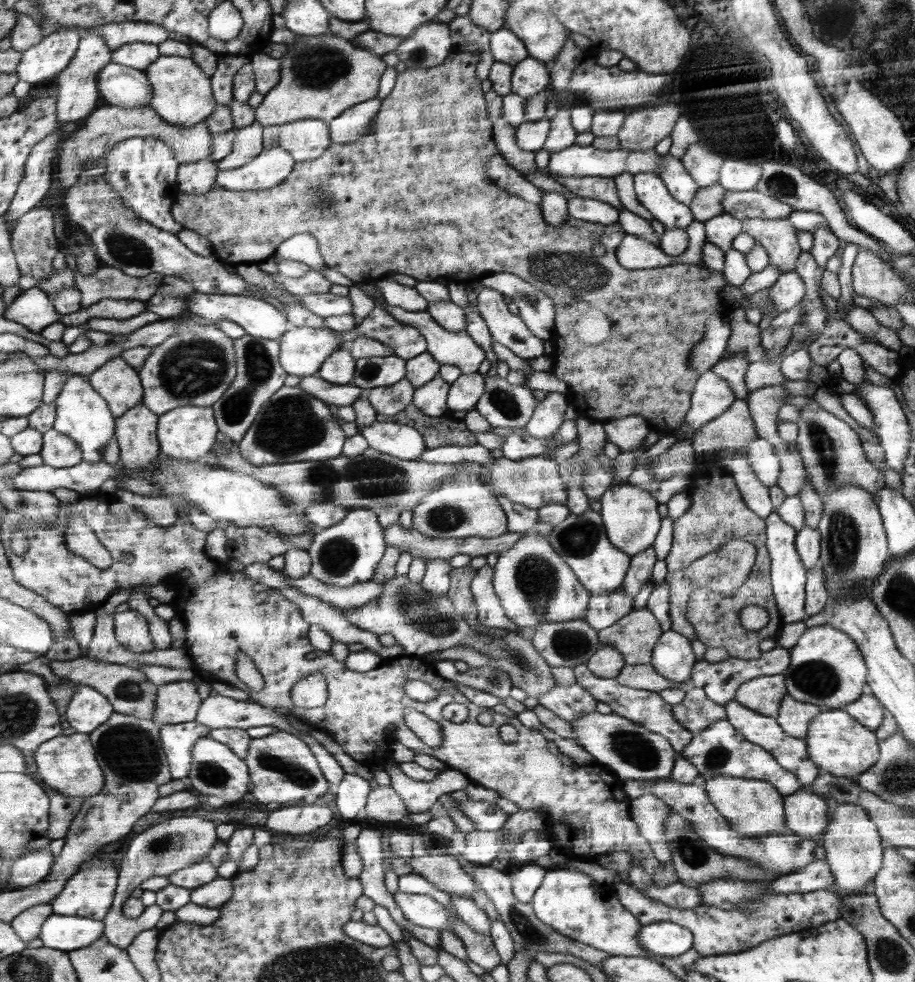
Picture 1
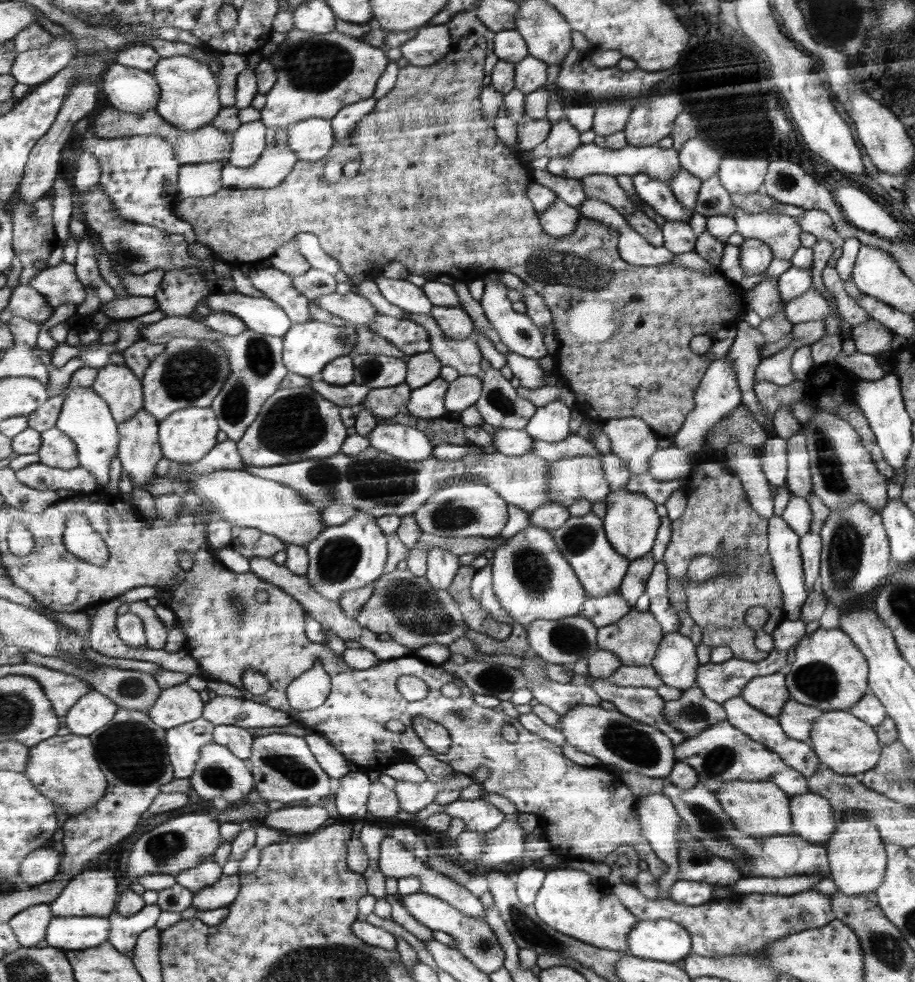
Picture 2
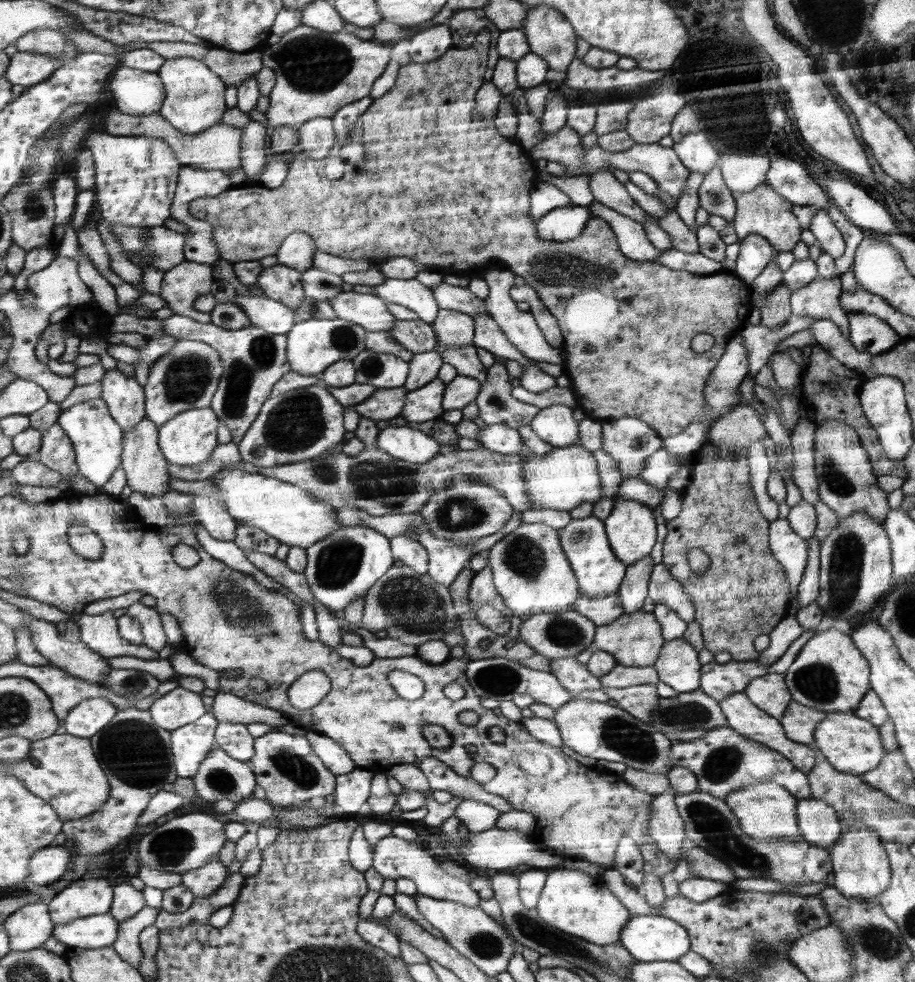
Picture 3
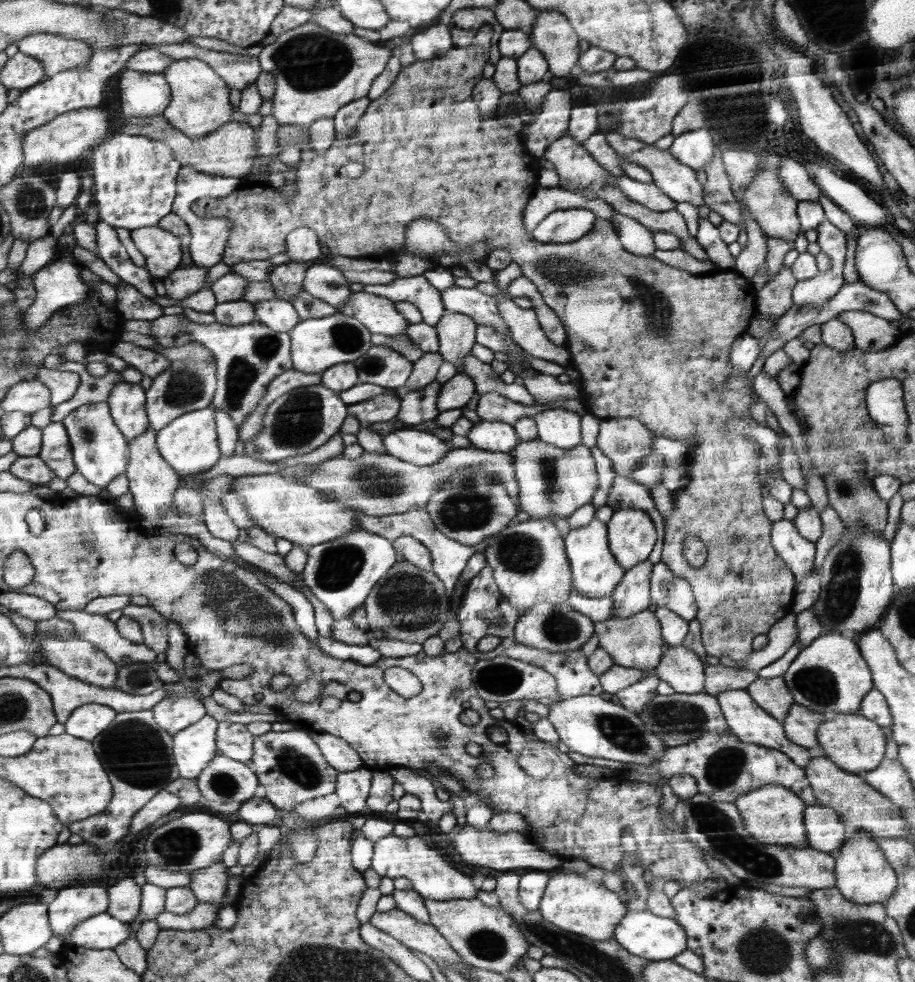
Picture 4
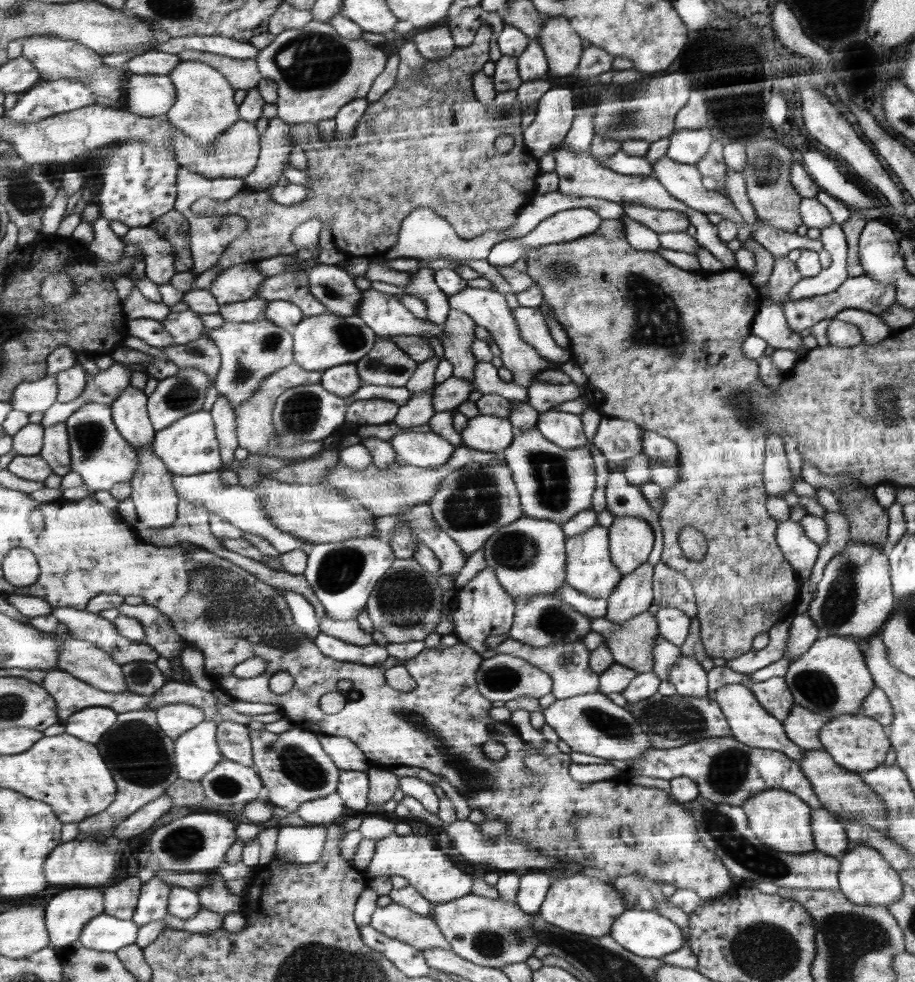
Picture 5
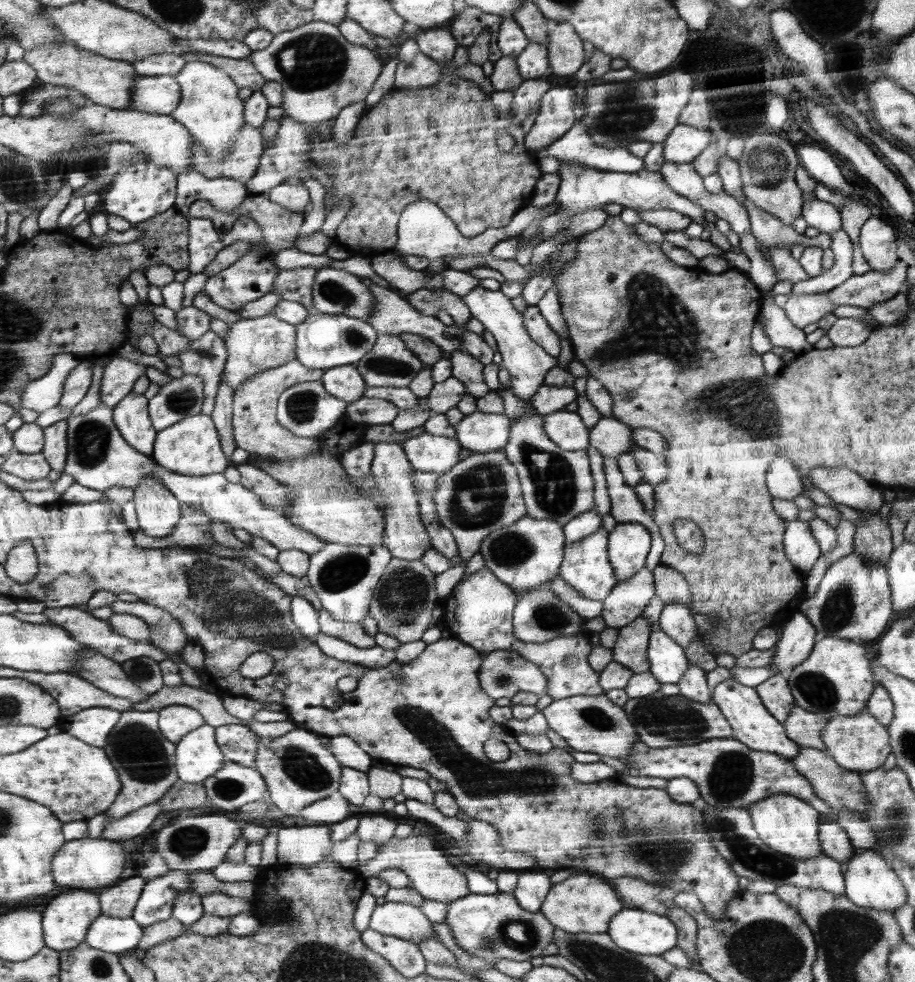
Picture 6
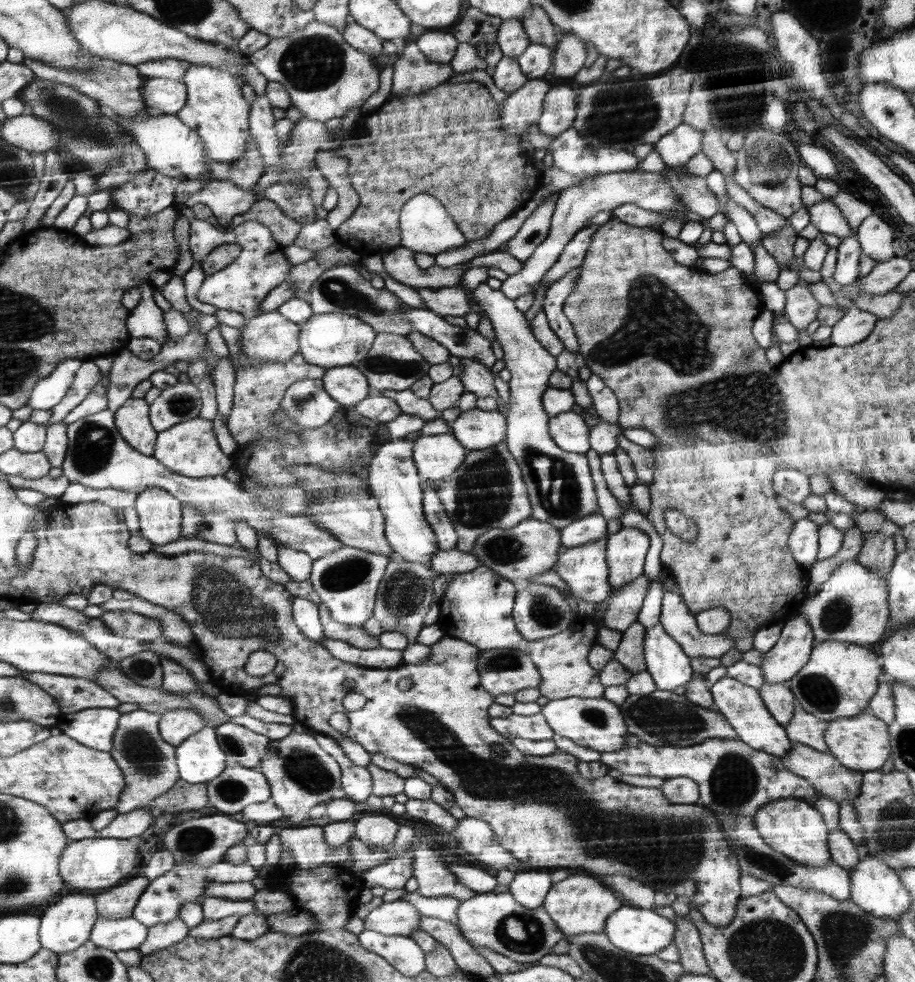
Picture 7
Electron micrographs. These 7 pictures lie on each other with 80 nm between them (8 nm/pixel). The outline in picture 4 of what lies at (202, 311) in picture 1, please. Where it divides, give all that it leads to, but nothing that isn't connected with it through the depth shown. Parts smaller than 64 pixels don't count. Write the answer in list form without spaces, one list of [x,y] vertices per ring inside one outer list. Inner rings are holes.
[[[278,298],[257,302],[255,320],[276,332],[285,333],[289,333],[301,321],[291,302]]]

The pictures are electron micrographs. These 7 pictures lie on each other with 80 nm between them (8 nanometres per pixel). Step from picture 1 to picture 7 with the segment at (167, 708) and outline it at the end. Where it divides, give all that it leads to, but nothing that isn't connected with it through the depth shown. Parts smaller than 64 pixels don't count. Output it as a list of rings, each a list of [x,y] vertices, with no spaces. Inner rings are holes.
[[[168,710],[161,715],[160,733],[166,742],[177,747],[205,728],[206,722],[192,710]]]

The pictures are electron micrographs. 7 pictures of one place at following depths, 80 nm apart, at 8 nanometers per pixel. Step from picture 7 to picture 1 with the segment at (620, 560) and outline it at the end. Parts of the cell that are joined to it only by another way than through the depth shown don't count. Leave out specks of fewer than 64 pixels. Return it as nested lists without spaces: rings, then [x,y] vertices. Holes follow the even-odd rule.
[[[613,481],[609,488],[600,498],[601,518],[604,520],[605,529],[609,541],[615,547],[625,551],[631,557],[642,553],[649,546],[653,546],[658,528],[660,528],[660,514],[658,514],[658,501],[650,494],[650,491],[637,487],[630,482]]]

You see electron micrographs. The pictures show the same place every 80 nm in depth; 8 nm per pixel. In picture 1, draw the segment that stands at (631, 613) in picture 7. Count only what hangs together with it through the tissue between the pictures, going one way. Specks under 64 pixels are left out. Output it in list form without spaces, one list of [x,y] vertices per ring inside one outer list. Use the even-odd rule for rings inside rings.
[[[653,546],[642,550],[640,554],[634,554],[629,571],[625,577],[624,585],[620,588],[626,596],[634,598],[639,594],[642,587],[651,578],[651,573],[656,562],[657,558]]]

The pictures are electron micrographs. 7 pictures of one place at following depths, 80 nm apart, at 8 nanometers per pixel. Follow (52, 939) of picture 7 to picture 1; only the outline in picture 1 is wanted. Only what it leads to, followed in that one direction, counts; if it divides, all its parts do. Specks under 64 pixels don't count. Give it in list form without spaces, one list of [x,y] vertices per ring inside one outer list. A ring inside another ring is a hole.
[[[97,857],[90,859],[81,867],[80,872],[68,881],[66,888],[57,900],[52,902],[54,912],[105,920],[114,906],[118,880],[120,880],[120,872],[114,867],[110,859],[99,859]]]

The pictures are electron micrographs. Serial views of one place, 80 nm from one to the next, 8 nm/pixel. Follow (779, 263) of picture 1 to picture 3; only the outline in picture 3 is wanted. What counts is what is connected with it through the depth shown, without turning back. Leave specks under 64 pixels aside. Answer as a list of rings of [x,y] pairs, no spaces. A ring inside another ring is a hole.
[[[767,178],[750,192],[744,192],[735,199],[737,206],[736,218],[733,220],[735,234],[739,241],[750,234],[758,234],[768,241],[775,250],[791,252],[801,241],[801,224],[797,215],[791,210],[792,202],[782,198],[773,186],[769,185]]]

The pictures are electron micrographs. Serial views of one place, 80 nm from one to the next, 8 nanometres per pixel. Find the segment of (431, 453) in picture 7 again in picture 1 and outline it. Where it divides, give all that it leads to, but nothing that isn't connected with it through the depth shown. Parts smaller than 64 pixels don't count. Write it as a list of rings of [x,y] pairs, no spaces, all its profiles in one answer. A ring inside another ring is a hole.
[[[383,419],[380,422],[374,421],[372,424],[364,425],[359,433],[367,440],[370,448],[391,454],[402,460],[418,460],[421,454],[427,449],[424,435],[420,431],[416,430],[413,426],[392,422],[388,419]]]

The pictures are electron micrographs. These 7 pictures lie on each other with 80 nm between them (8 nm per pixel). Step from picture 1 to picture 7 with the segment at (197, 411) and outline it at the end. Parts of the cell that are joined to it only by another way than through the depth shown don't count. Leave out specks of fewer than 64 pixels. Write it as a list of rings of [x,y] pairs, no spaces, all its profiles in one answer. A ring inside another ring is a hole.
[[[201,416],[182,421],[172,429],[157,434],[156,452],[153,454],[158,462],[165,464],[170,470],[192,478],[224,475],[233,466],[233,461],[222,449],[214,431],[213,419]]]

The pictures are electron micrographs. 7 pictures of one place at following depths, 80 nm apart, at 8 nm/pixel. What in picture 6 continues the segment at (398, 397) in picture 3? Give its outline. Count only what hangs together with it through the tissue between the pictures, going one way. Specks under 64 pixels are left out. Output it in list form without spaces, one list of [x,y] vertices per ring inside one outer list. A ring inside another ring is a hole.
[[[363,396],[360,400],[348,404],[347,417],[354,422],[368,425],[391,424],[398,411],[399,408],[393,402],[383,398]]]

